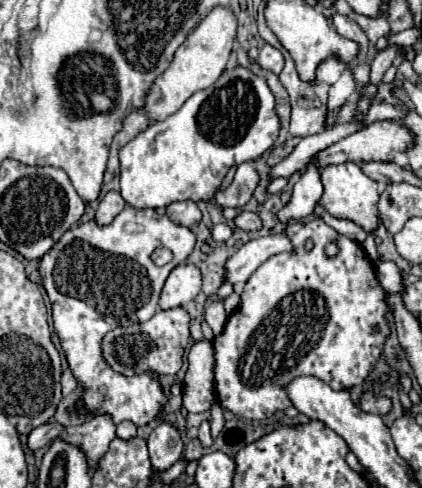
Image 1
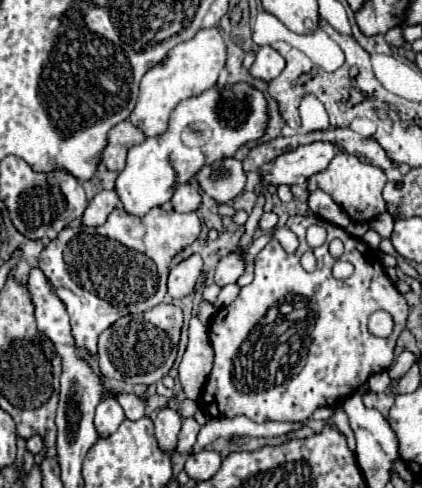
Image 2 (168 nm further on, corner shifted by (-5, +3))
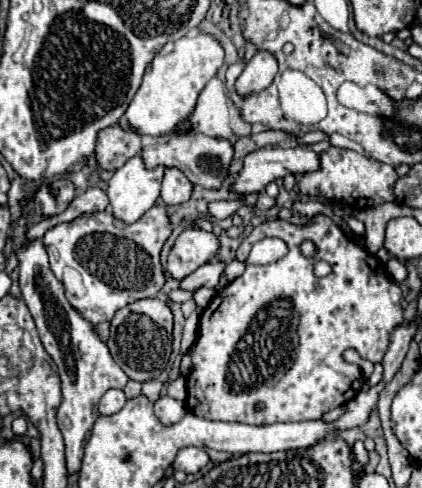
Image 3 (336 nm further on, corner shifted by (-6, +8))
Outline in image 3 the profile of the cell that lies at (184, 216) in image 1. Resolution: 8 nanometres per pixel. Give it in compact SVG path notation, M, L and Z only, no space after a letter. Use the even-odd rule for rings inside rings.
M166 168L164 180L162 180L162 200L164 204L178 206L186 202L192 194L192 182L178 170L178 168Z

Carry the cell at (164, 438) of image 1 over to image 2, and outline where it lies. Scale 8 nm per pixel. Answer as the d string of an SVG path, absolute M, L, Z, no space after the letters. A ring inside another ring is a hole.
M165 407L155 417L155 437L163 453L175 453L181 431L181 417L171 407Z

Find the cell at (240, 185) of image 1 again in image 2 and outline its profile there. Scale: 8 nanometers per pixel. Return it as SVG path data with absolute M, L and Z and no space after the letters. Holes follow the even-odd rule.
M229 159L229 161L215 161L213 165L205 165L205 169L197 173L197 181L201 189L217 203L229 203L243 191L247 177L241 161Z

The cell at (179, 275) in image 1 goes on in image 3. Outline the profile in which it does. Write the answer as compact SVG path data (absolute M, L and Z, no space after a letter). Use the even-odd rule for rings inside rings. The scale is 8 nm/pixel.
M186 228L174 242L168 254L166 270L174 280L182 280L192 274L202 264L210 262L220 248L220 242L214 232L204 232L198 228Z

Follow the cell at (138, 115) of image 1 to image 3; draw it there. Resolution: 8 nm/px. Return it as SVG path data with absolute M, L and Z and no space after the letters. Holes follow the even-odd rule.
M118 124L98 132L96 162L102 170L118 170L142 150L140 136L134 130L122 130Z

